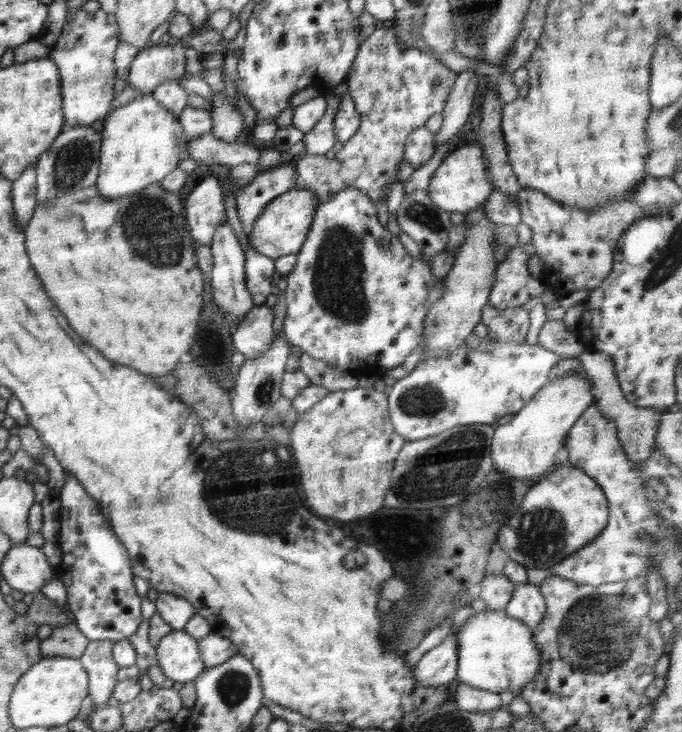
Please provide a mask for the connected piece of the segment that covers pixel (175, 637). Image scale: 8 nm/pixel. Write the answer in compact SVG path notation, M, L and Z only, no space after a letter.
M173 630L163 636L155 653L164 675L176 682L190 682L204 672L198 642L184 630Z

